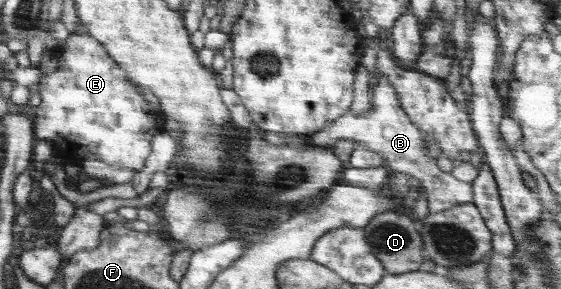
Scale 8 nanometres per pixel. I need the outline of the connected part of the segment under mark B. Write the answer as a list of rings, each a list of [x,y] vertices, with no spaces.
[[[376,74],[375,85],[372,88],[371,108],[364,114],[352,116],[352,112],[346,112],[340,119],[334,120],[328,128],[322,128],[320,132],[312,133],[311,140],[314,147],[333,146],[342,139],[358,141],[366,145],[370,150],[380,153],[386,159],[386,167],[395,172],[406,173],[417,177],[424,184],[428,198],[429,212],[445,211],[458,204],[470,204],[473,202],[473,187],[468,182],[457,180],[453,173],[443,172],[436,160],[426,155],[426,143],[418,128],[413,126],[408,116],[400,108],[396,92],[386,80],[385,75]]]

